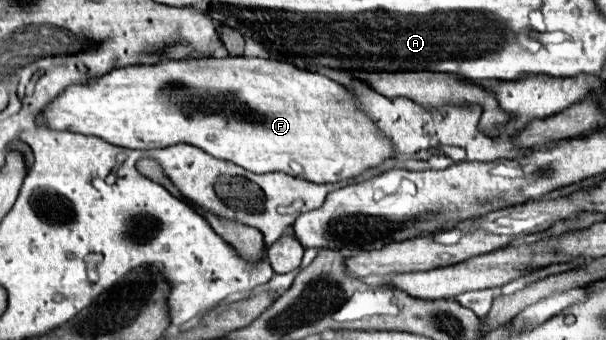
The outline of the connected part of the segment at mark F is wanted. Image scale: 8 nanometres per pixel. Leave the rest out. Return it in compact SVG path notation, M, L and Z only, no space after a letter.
M227 56L117 68L85 86L69 86L45 108L43 118L47 126L55 130L99 136L105 142L123 148L151 150L183 142L197 146L215 158L231 160L255 174L287 172L317 184L355 178L363 170L375 168L393 156L391 142L387 142L367 114L351 102L351 96L341 84L317 72L299 70L289 62L269 58Z

